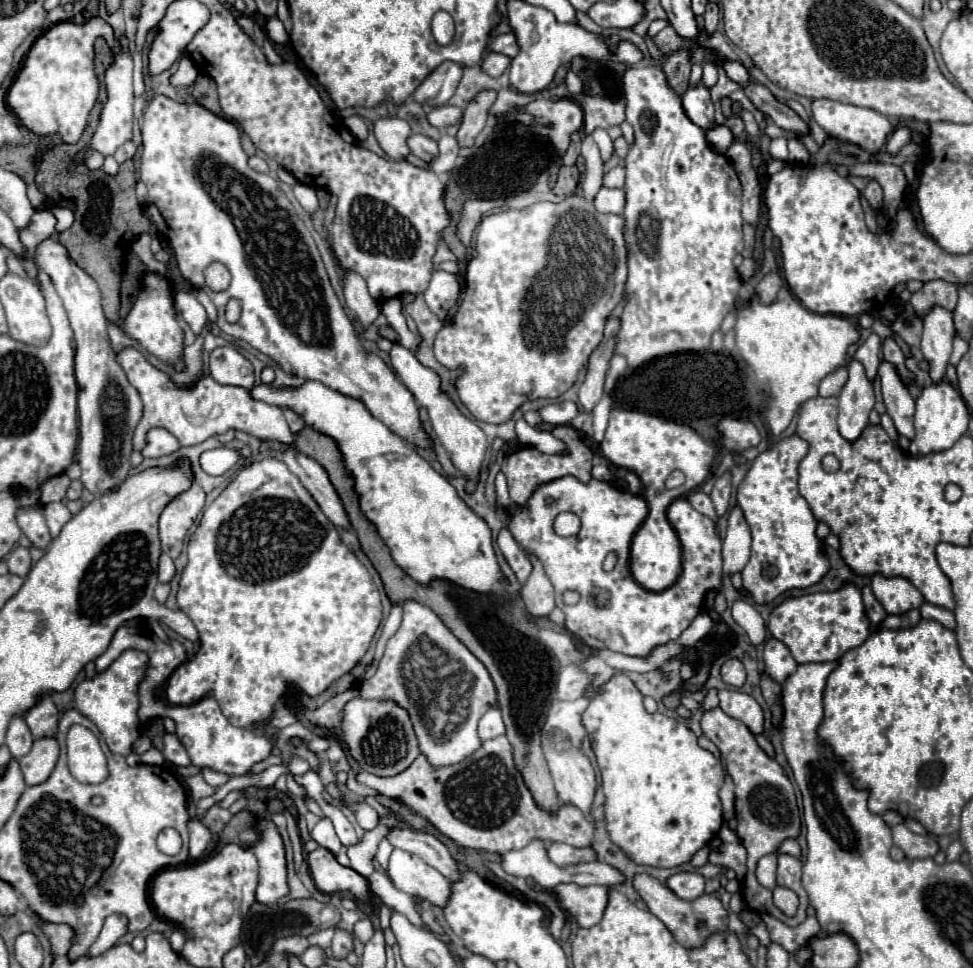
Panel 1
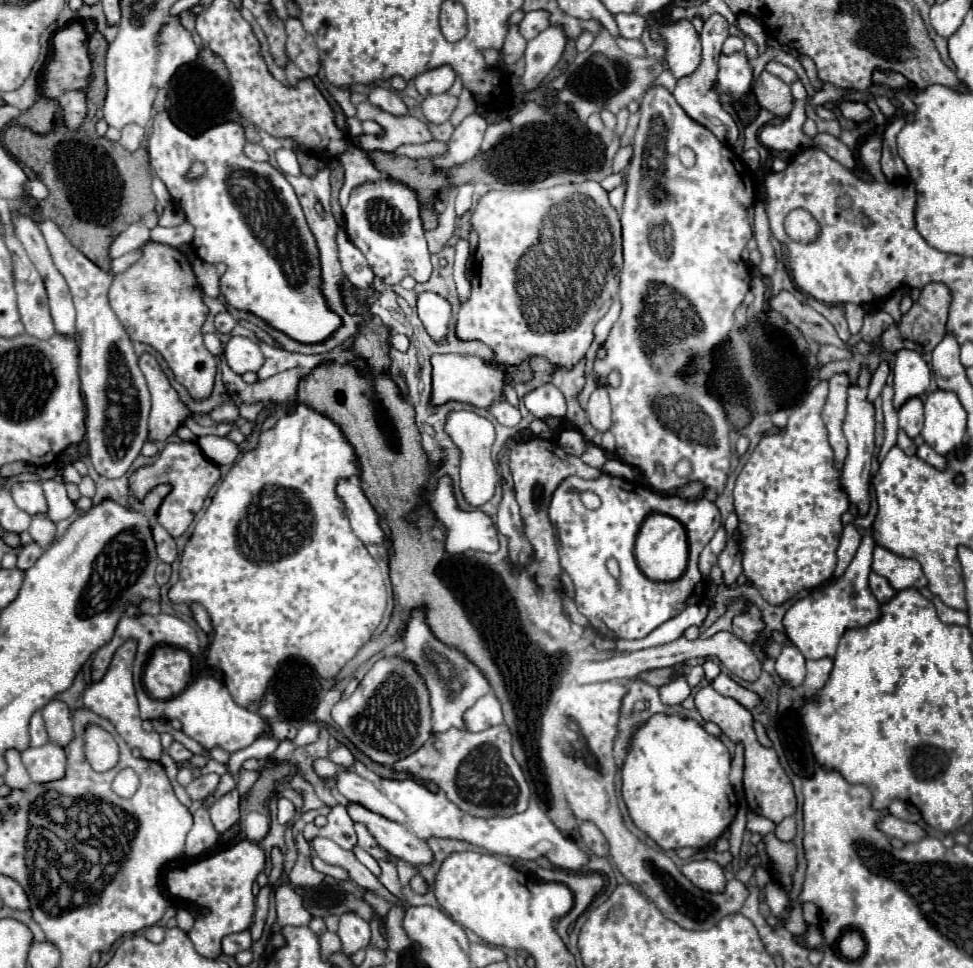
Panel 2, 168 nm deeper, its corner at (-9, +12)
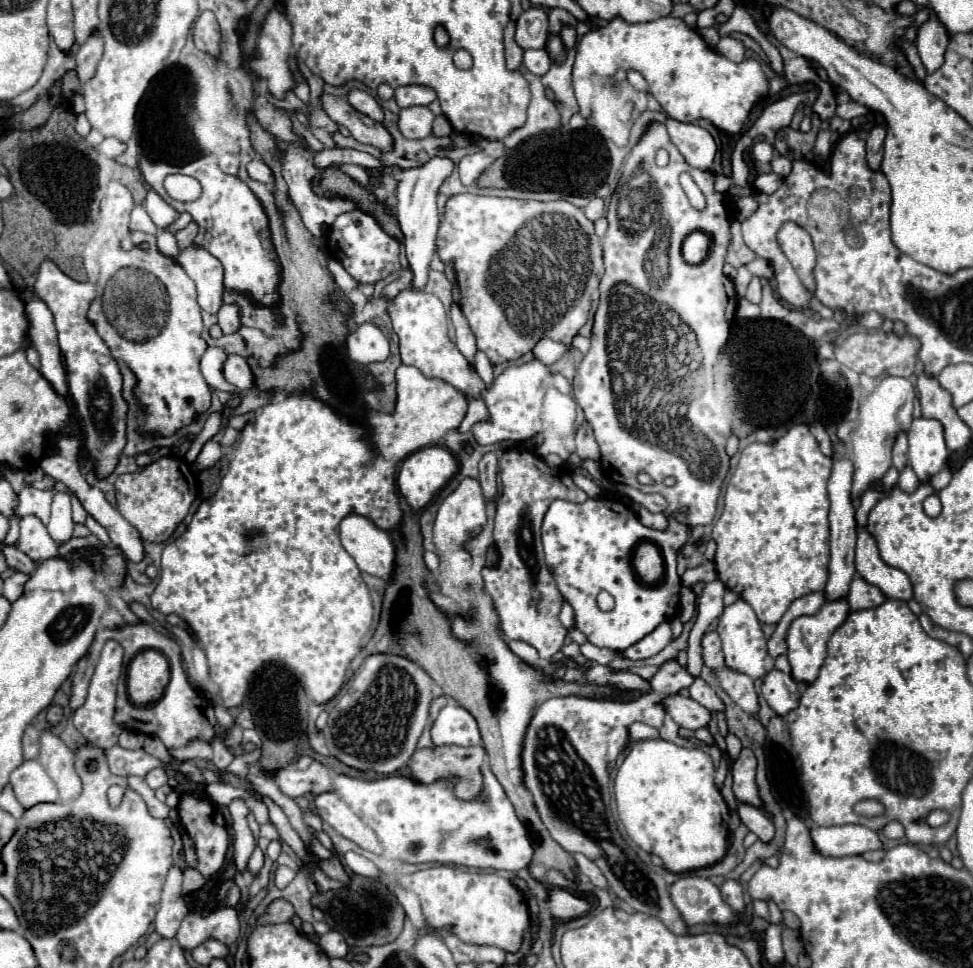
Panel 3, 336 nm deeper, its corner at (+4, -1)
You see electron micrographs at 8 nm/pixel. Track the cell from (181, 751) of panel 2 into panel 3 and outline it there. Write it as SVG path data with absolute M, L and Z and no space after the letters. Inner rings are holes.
M164 767L152 769L152 771L146 775L146 783L150 785L150 789L158 789L158 787L166 785L166 783L168 783L168 773L166 773L166 769L164 769Z

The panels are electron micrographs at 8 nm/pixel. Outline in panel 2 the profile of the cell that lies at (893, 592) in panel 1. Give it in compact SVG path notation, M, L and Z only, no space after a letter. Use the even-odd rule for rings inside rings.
M875 546L873 550L873 572L885 576L897 592L905 588L921 590L927 586L927 578L917 560L897 556L881 546Z

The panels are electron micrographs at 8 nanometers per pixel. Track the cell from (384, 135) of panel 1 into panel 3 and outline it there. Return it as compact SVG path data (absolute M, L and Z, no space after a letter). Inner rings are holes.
M358 89L350 91L348 103L350 103L356 111L368 115L370 119L374 119L374 121L378 121L378 123L384 121L384 111L382 111L382 107L380 107L378 101L376 101L372 95L368 95L366 91L358 91Z

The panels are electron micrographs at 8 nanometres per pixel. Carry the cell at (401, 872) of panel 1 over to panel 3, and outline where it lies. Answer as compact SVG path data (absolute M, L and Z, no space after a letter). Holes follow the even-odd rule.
M324 793L314 799L314 805L322 821L330 825L334 831L338 831L342 837L354 841L364 851L378 855L382 853L372 829L368 829L368 825L364 825L364 821L360 821L360 817L352 813L352 809L344 807L340 797L336 797L334 793Z

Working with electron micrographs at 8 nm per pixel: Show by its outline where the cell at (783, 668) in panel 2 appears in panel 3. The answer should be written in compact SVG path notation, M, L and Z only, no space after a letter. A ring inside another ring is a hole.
M772 669L762 681L762 695L766 703L776 711L776 715L784 717L788 711L796 709L802 695L802 687L790 675Z

